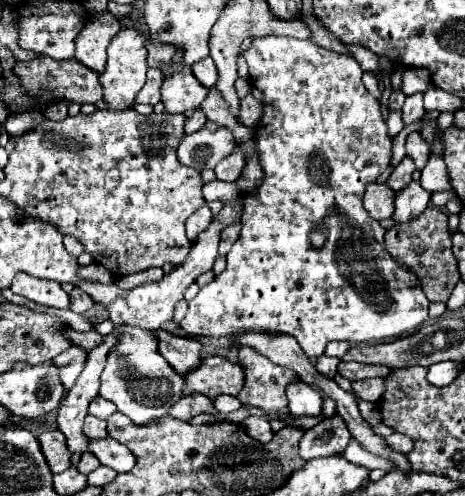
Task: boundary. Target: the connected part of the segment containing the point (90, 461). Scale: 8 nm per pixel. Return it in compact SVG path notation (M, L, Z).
M84 452L82 458L80 458L80 462L78 462L78 466L76 466L76 470L80 470L80 474L90 474L98 466L100 466L100 462L96 462L96 456L92 452Z

